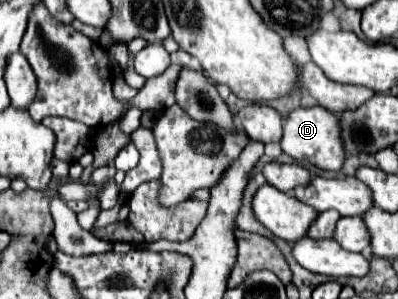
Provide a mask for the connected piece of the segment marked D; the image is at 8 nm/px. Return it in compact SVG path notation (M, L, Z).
M299 107L293 113L289 113L283 121L283 137L281 137L281 149L291 155L295 161L305 161L311 165L317 165L325 171L339 171L345 159L341 137L339 137L339 123L337 115L329 113L323 107Z

